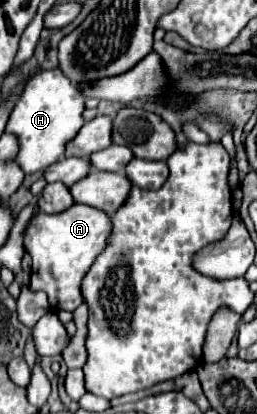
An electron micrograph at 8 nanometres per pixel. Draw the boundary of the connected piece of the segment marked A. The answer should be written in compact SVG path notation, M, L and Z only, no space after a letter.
M75 203L55 215L37 213L25 231L25 251L33 257L29 289L45 291L53 311L75 311L83 303L81 279L89 271L95 257L101 253L109 231L109 215L89 205Z

